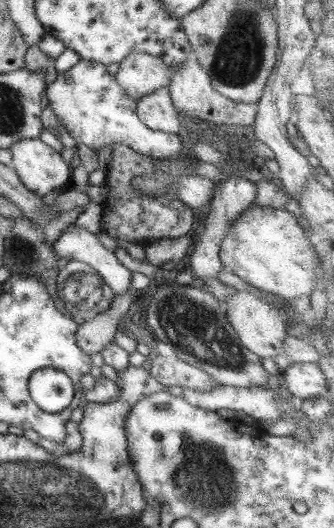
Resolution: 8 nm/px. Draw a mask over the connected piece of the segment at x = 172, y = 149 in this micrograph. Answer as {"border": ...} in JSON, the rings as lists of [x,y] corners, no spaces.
{"border":[[[78,60],[64,73],[56,73],[55,80],[45,85],[43,102],[53,111],[64,129],[79,143],[97,151],[104,146],[122,144],[140,154],[153,158],[169,158],[184,152],[183,141],[176,134],[148,129],[136,115],[136,101],[130,99],[118,85],[116,77],[106,72],[106,66]]]}

